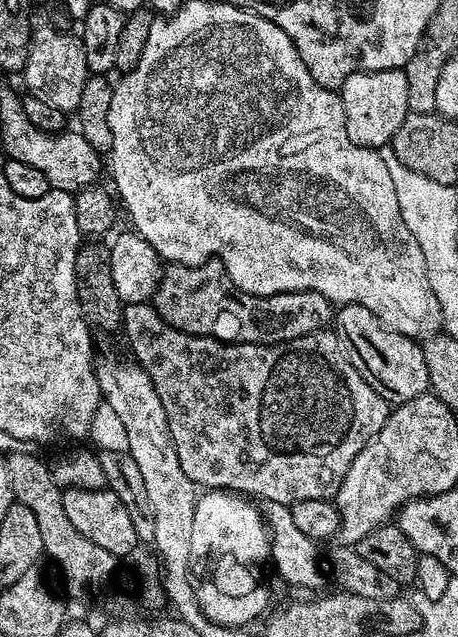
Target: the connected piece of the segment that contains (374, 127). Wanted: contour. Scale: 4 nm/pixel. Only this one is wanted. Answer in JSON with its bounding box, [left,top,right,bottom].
[339,69,411,148]

